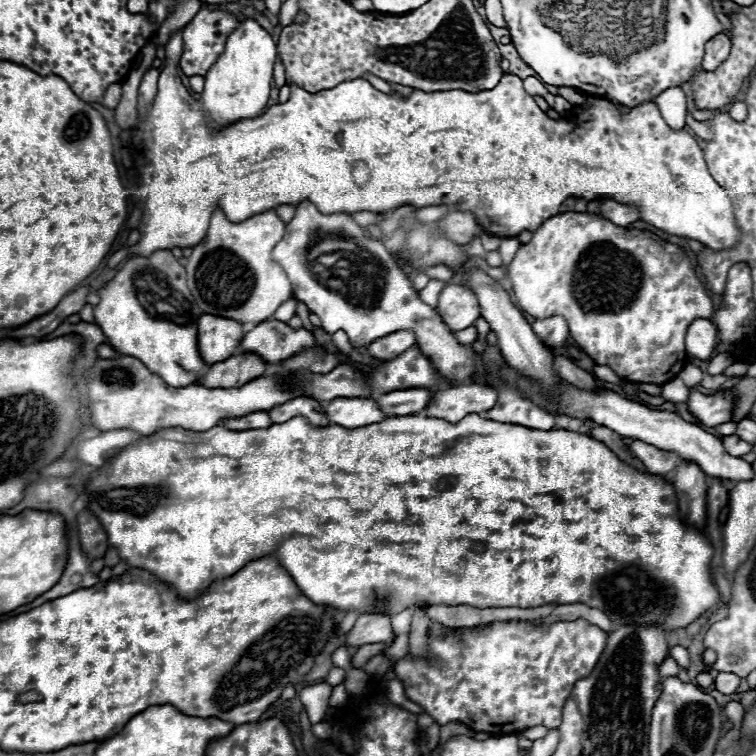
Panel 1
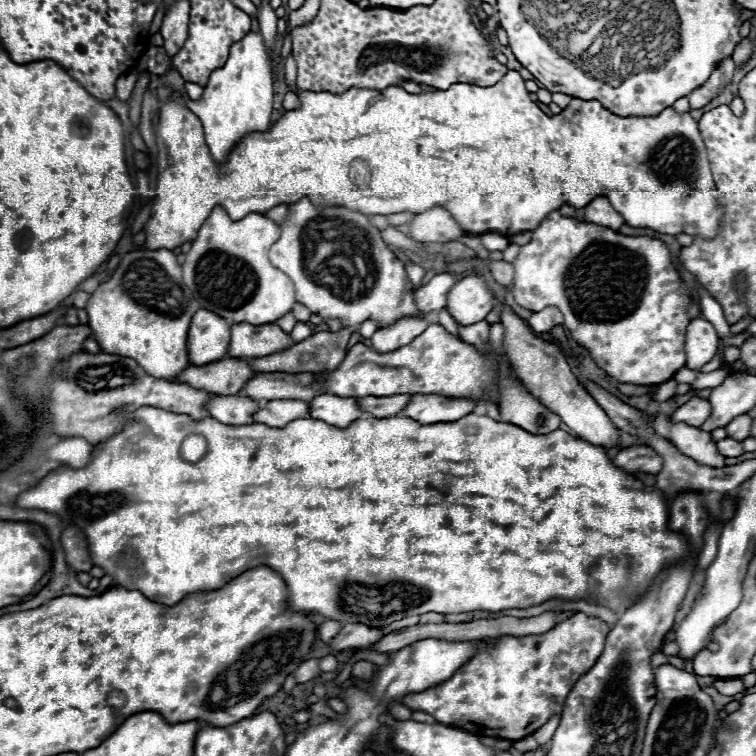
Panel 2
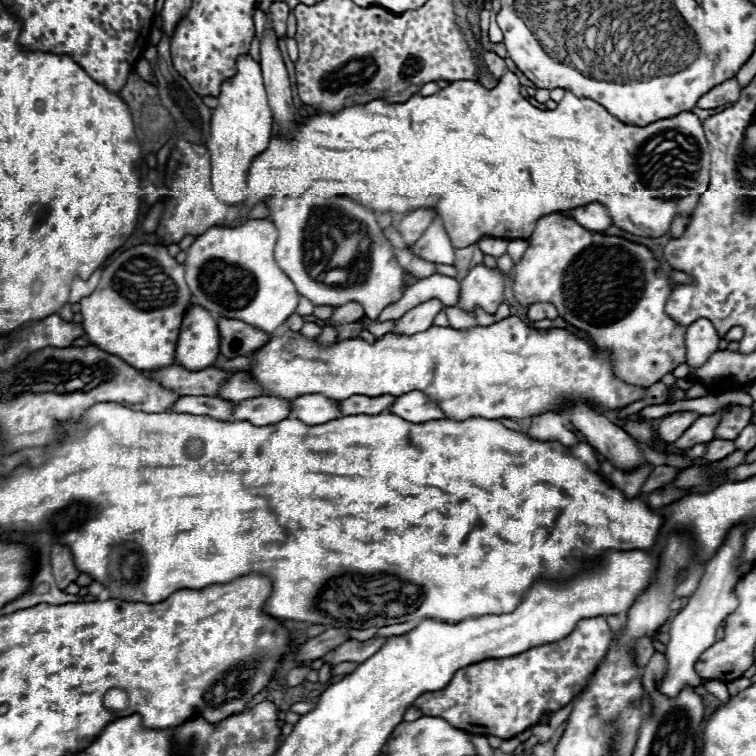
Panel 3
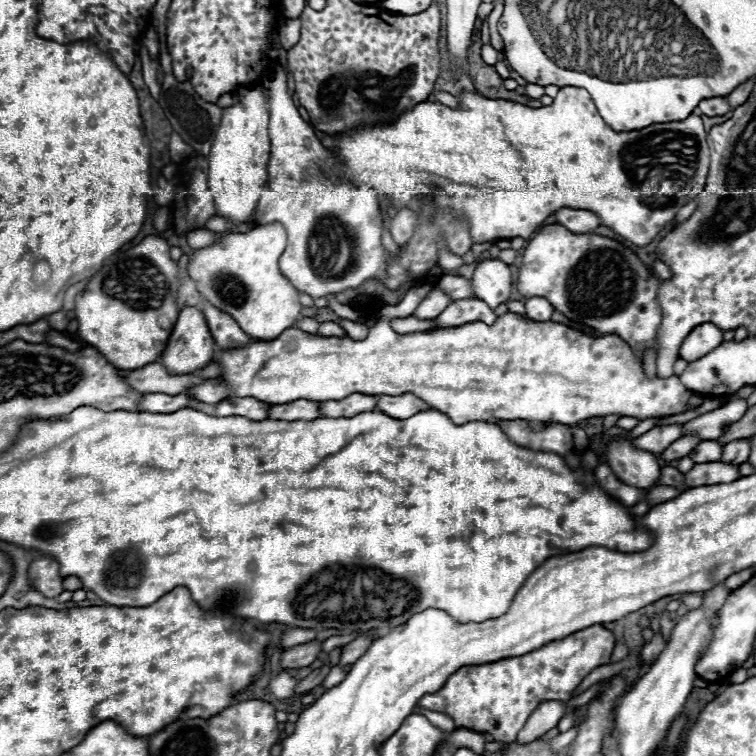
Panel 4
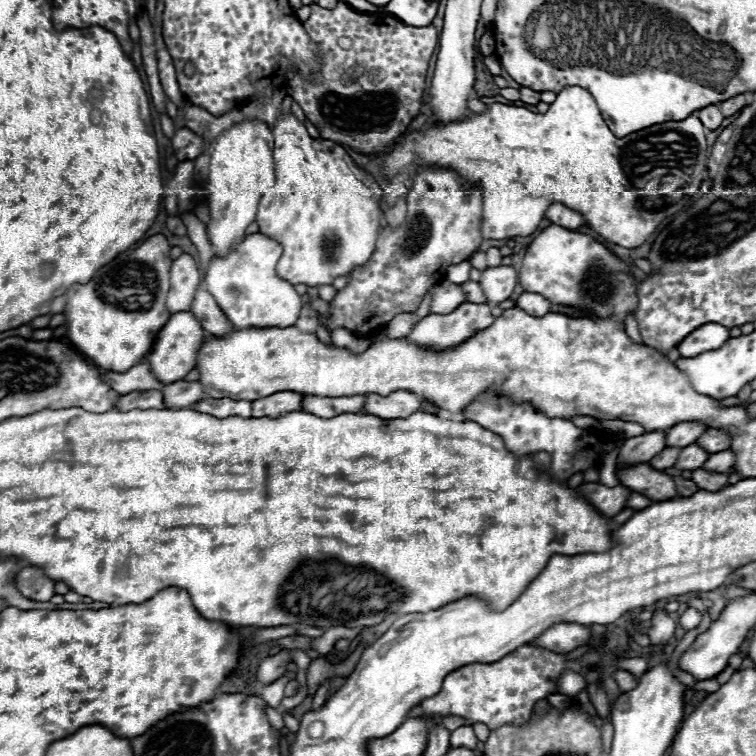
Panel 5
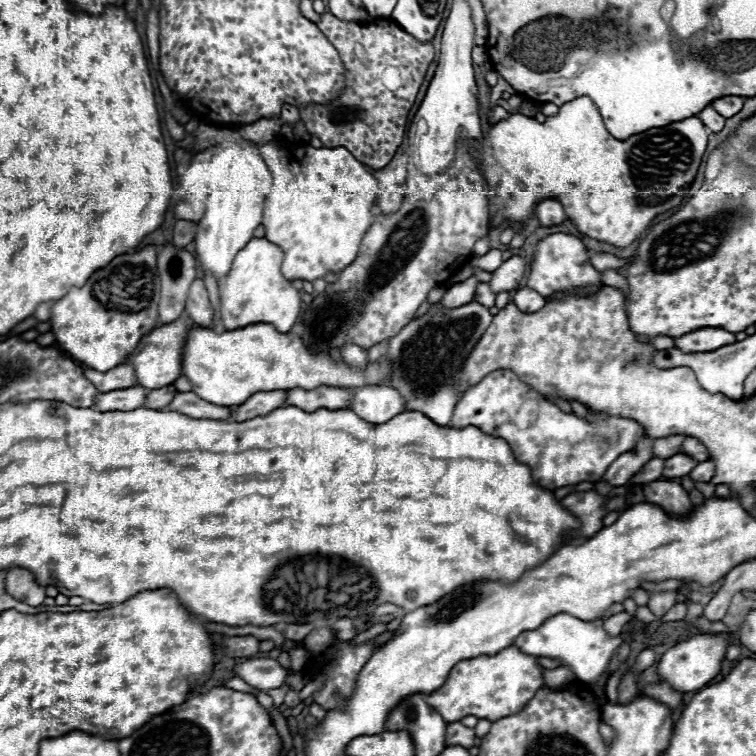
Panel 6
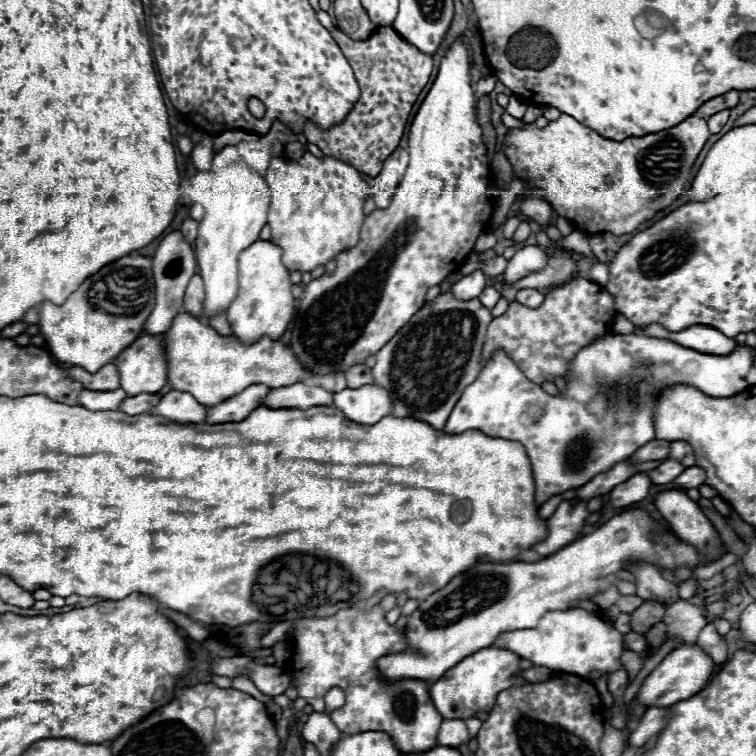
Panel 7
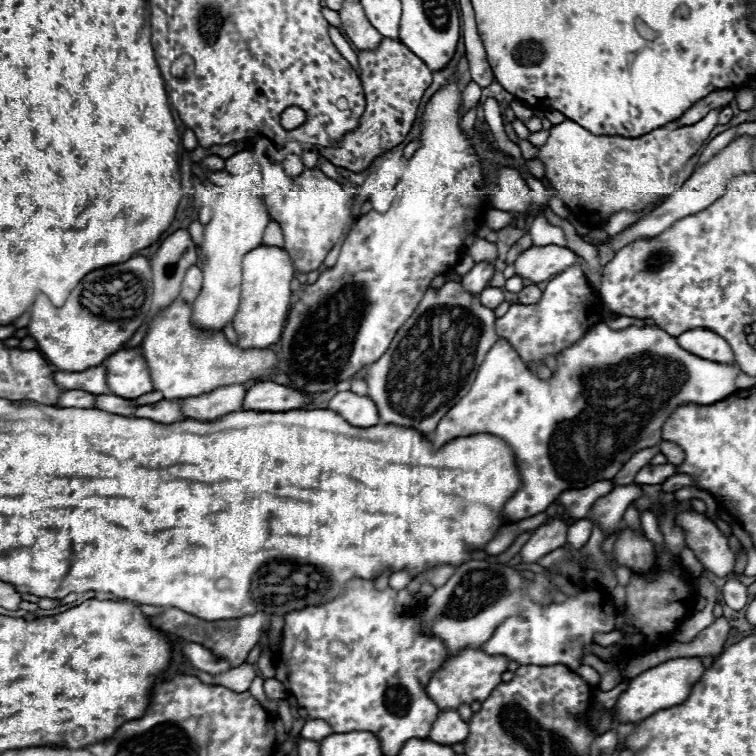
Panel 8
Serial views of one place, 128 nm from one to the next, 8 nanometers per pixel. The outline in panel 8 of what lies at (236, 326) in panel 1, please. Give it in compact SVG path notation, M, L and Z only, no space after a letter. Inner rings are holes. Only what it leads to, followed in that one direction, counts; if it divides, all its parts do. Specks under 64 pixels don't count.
M140 348L114 352L104 362L104 366L106 366L106 382L114 396L132 400L154 390Z

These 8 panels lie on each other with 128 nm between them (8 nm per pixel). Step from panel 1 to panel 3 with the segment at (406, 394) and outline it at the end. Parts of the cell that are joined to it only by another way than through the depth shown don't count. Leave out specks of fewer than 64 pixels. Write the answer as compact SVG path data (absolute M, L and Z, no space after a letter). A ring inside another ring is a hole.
M350 396L348 400L340 400L338 408L342 416L354 414L380 414L394 402L392 396Z

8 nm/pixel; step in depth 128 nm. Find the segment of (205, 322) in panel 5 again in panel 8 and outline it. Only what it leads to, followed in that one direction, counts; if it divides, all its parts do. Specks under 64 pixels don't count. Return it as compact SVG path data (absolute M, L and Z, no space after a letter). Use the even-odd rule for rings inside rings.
M192 266L186 270L184 280L182 280L182 288L180 288L180 298L186 302L194 302L196 296L200 294L202 288L202 272L198 266Z

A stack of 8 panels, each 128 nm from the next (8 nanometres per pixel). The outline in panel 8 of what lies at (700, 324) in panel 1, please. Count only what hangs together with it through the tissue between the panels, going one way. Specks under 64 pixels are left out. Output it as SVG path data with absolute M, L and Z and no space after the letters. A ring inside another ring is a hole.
M696 328L696 330L688 330L684 334L678 336L678 344L704 358L704 360L714 360L720 364L734 364L734 354L728 346L728 342L724 338L720 338L716 332L706 330L706 328Z

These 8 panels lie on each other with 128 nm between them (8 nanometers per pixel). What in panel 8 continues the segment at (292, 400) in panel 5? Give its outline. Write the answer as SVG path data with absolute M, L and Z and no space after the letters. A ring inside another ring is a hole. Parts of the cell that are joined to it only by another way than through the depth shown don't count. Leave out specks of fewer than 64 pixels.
M230 384L216 388L204 396L188 396L180 400L180 412L192 420L216 420L230 412L238 412L244 400L246 388Z

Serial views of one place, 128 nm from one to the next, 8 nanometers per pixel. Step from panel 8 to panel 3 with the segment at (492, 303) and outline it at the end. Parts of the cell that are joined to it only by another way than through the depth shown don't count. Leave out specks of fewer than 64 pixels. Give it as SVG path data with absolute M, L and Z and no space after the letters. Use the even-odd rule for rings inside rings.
M442 274L422 278L416 284L412 284L410 288L406 288L402 298L396 304L390 304L388 308L384 308L384 312L378 316L378 320L380 322L398 320L410 308L414 308L426 300L432 300L432 298L440 300L444 306L456 306L460 300L460 282L456 278L442 276Z

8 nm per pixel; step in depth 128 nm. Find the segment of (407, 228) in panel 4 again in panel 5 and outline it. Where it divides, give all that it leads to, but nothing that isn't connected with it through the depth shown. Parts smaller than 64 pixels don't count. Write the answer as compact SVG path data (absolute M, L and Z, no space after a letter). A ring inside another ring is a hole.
M400 196L394 202L394 206L386 208L386 222L390 226L398 226L398 224L404 222L404 218L406 218L406 202L404 202L404 196Z

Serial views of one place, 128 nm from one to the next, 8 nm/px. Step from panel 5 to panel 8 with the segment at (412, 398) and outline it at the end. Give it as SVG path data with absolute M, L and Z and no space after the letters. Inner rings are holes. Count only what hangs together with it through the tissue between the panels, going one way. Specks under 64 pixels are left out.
M338 392L330 400L328 408L332 412L340 414L352 426L370 428L370 426L376 426L380 422L376 404L368 396L358 396L354 392Z

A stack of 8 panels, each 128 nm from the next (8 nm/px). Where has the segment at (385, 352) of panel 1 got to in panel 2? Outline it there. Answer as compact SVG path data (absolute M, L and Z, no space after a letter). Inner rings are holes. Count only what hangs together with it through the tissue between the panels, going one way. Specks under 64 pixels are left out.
M424 314L422 316L404 316L404 318L396 320L396 324L376 330L376 334L370 338L370 342L372 342L374 350L390 352L404 344L410 344L428 326L430 326L430 322Z

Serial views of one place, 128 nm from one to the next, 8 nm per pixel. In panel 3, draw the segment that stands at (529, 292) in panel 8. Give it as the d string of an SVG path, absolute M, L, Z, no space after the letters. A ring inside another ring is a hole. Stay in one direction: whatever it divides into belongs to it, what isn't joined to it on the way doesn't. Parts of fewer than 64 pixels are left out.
M536 302L536 304L528 306L528 320L544 320L544 318L548 318L548 320L558 318L558 312L552 304Z

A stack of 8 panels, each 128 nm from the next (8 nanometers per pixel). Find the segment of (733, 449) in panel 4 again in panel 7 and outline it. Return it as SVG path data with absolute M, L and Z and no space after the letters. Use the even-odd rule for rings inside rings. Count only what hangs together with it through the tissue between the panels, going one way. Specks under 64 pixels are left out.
M692 466L692 468L686 468L676 480L674 480L674 486L676 488L682 488L682 490L688 490L688 488L700 488L706 480L706 472L698 466Z

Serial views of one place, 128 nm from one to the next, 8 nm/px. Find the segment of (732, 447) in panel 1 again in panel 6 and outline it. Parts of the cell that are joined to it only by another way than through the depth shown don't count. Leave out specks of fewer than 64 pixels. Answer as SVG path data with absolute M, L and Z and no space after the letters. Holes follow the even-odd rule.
M676 454L676 456L670 456L670 458L666 460L662 476L664 476L664 478L682 478L682 476L690 474L694 466L696 466L696 462L694 462L690 456L686 456L686 454Z

